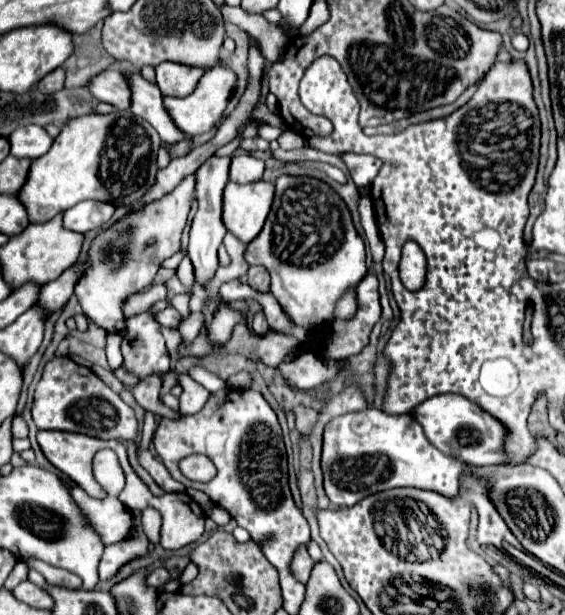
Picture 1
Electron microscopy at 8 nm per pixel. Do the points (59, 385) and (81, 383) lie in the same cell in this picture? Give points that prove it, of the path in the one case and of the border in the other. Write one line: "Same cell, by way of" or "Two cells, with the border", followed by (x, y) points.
Same cell, by way of (70, 382)

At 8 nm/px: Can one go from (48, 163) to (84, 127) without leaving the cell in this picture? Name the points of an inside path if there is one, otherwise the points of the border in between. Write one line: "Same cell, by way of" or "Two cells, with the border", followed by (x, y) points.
Same cell, by way of (60, 160)

